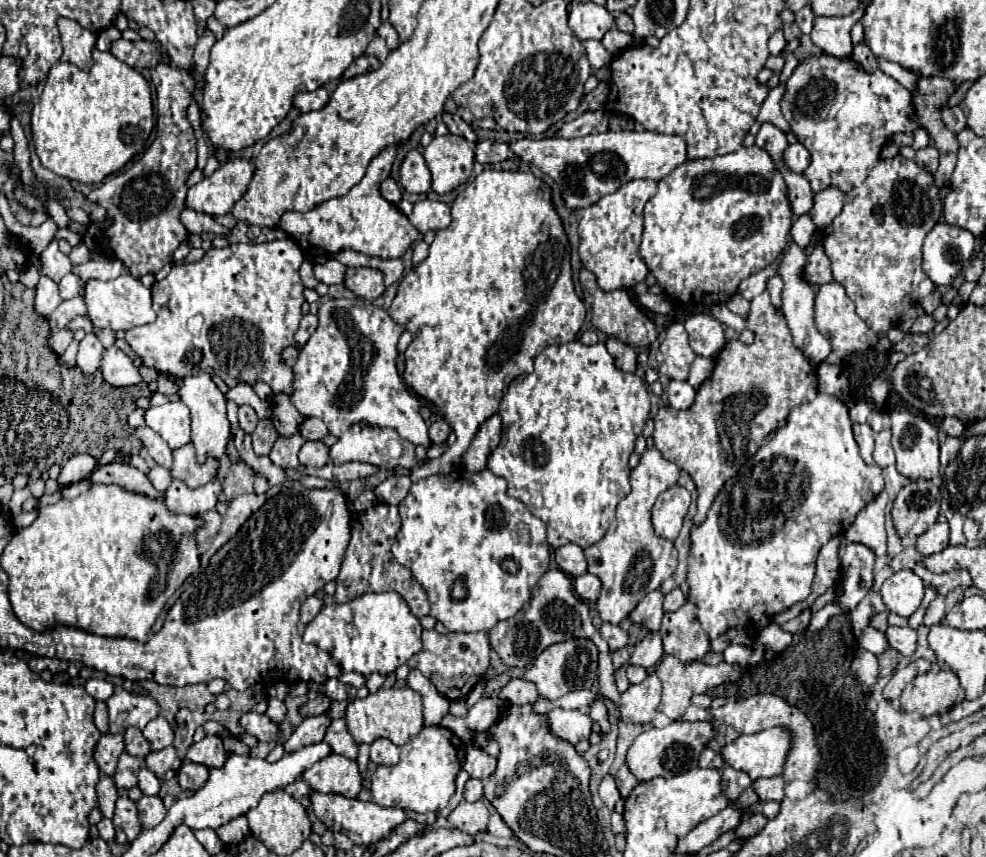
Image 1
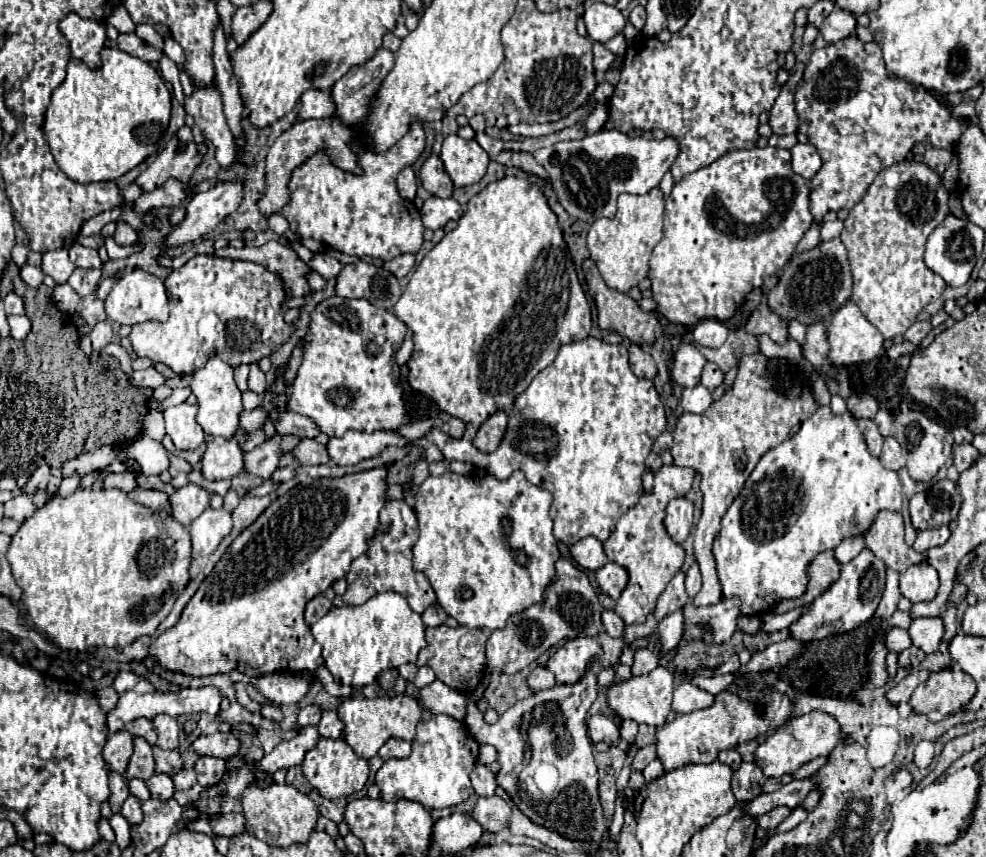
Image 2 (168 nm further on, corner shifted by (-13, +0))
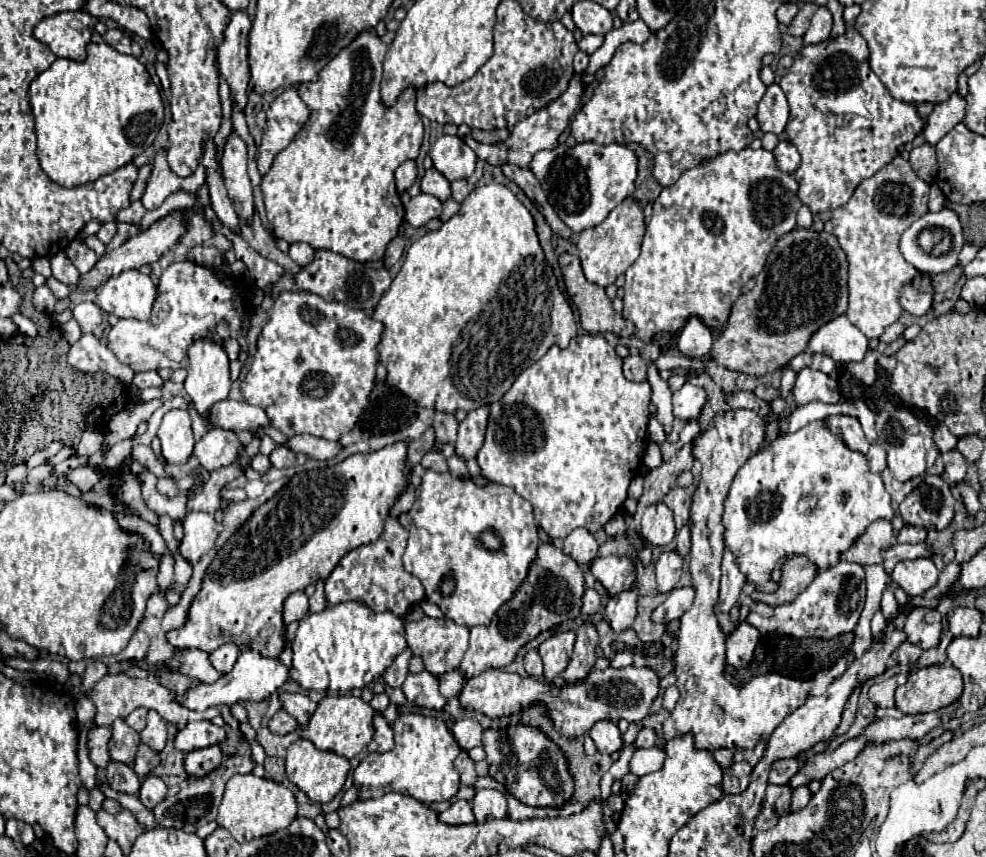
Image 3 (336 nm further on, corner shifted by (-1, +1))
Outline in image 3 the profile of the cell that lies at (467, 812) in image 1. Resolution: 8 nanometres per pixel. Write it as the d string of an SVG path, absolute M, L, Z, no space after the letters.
M478 790L472 800L472 810L476 814L476 822L486 822L486 820L508 816L506 798L498 790Z

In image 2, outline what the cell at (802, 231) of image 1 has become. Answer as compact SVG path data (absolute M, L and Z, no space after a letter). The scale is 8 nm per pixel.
M858 37L830 43L812 53L804 77L796 87L796 113L800 119L798 131L808 135L810 143L822 157L820 171L810 179L810 211L814 223L820 223L828 211L844 207L852 209L872 185L874 177L882 169L904 161L914 143L932 143L932 147L952 151L964 131L964 125L924 91L924 87L912 87L912 83L904 83L904 79L892 79L884 67L880 45L874 41L862 43Z

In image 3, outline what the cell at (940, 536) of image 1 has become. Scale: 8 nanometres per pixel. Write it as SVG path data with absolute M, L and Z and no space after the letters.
M904 524L904 528L898 532L896 540L898 540L898 542L908 542L908 544L924 542L924 540L926 540L926 530L924 530L924 528L920 528L920 526Z

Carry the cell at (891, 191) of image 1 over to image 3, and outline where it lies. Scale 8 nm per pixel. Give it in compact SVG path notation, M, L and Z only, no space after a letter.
M896 156L872 178L862 180L852 198L844 206L836 208L832 212L834 216L824 224L824 230L832 232L848 254L850 302L846 316L868 338L878 338L884 328L896 322L902 314L898 290L908 280L916 278L918 270L902 258L898 240L902 232L926 212L928 184L916 176L908 160Z

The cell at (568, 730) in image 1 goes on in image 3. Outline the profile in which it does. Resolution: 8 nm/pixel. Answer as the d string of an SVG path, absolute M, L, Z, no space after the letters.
M600 720L592 726L590 734L588 734L594 742L600 754L612 754L622 750L624 742L622 742L622 732L618 730L618 726L610 720Z

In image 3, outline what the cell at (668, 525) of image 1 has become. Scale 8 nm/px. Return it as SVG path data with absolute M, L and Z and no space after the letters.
M652 504L646 508L642 516L642 538L652 546L666 546L672 542L676 528L674 528L674 516L672 510L664 504Z

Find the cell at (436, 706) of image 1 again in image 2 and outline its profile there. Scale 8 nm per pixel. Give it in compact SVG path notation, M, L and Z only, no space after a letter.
M420 667L420 669L418 669L418 675L416 675L416 679L414 679L414 685L416 685L416 687L426 687L426 685L430 685L434 679L436 679L436 677L434 677L434 671L432 671L430 667Z

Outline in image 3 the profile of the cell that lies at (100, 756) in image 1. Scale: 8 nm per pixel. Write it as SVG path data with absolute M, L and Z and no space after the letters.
M94 726L88 732L88 756L96 768L106 768L110 762L108 756L108 740L110 740L110 728L108 726Z

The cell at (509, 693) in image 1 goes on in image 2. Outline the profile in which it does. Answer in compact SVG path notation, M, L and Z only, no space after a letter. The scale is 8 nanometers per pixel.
M534 667L532 673L528 675L528 687L538 693L538 691L544 691L544 689L550 689L554 687L556 681L554 681L554 675L546 669L546 667Z

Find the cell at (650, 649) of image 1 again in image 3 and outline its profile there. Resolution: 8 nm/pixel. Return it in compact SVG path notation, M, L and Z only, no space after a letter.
M682 586L682 588L674 588L668 596L668 600L658 606L652 614L654 622L670 622L674 618L680 618L694 602L694 590L692 586Z

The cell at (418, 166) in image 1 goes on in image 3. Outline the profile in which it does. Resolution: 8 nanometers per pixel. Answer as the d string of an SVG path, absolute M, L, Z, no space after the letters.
M436 168L426 170L426 174L422 176L422 192L438 198L440 202L446 202L452 196L450 182Z

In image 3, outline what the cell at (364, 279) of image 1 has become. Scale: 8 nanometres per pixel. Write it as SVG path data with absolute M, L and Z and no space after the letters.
M316 250L314 260L308 266L302 266L302 270L294 276L294 282L296 282L298 290L316 294L316 296L324 298L326 302L336 300L336 302L346 304L350 308L358 308L358 310L364 310L366 314L372 314L378 300L388 290L392 278L386 268L376 270L376 268L370 268L368 264L348 260L348 258L334 254L330 250Z

